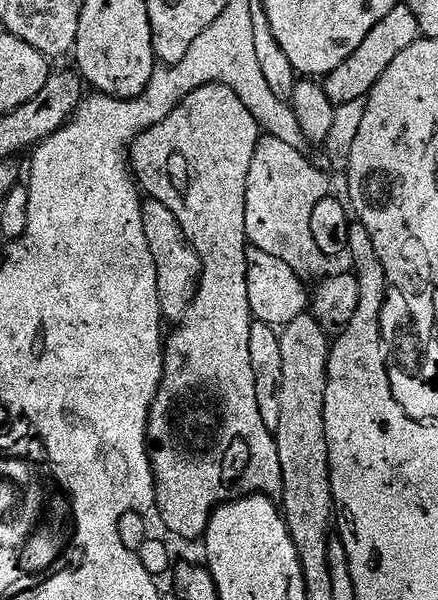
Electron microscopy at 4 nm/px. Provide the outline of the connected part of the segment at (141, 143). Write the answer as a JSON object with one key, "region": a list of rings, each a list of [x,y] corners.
{"region":[[[205,85],[200,87],[196,91],[192,91],[182,101],[181,105],[178,105],[172,111],[172,115],[168,115],[168,119],[159,121],[151,124],[149,129],[146,129],[139,137],[134,141],[134,144],[130,146],[128,150],[128,164],[132,170],[133,176],[136,178],[137,184],[140,186],[141,192],[145,194],[149,200],[159,201],[164,203],[164,207],[168,207],[168,211],[172,211],[172,215],[176,215],[176,219],[180,223],[180,227],[184,231],[184,235],[190,241],[190,246],[197,251],[200,255],[200,263],[202,264],[202,278],[198,280],[198,290],[196,291],[196,299],[192,303],[192,307],[188,311],[188,315],[183,321],[177,322],[173,326],[174,334],[167,336],[164,341],[164,356],[162,358],[162,382],[158,388],[158,393],[154,397],[154,402],[150,409],[150,418],[147,419],[147,435],[146,439],[149,442],[149,454],[151,467],[154,470],[154,481],[155,481],[155,495],[157,497],[156,513],[162,516],[162,521],[175,533],[178,537],[183,537],[186,541],[194,541],[203,536],[210,522],[210,516],[214,514],[214,510],[219,505],[225,505],[228,501],[239,501],[241,497],[252,497],[255,495],[265,495],[271,499],[281,498],[282,495],[282,472],[280,471],[280,455],[278,454],[278,442],[275,434],[268,427],[264,427],[264,419],[260,419],[260,407],[256,403],[256,379],[252,379],[252,355],[248,355],[248,335],[250,334],[250,323],[252,320],[251,311],[249,307],[248,299],[248,277],[249,277],[249,259],[247,257],[248,242],[246,240],[246,220],[244,219],[244,211],[246,210],[246,184],[248,183],[248,171],[252,167],[252,159],[256,155],[256,147],[258,146],[258,138],[260,136],[260,130],[258,130],[258,124],[260,124],[259,118],[252,115],[252,111],[248,111],[248,107],[244,107],[244,103],[240,103],[240,95],[236,95],[236,91],[232,91],[227,85]]]}

